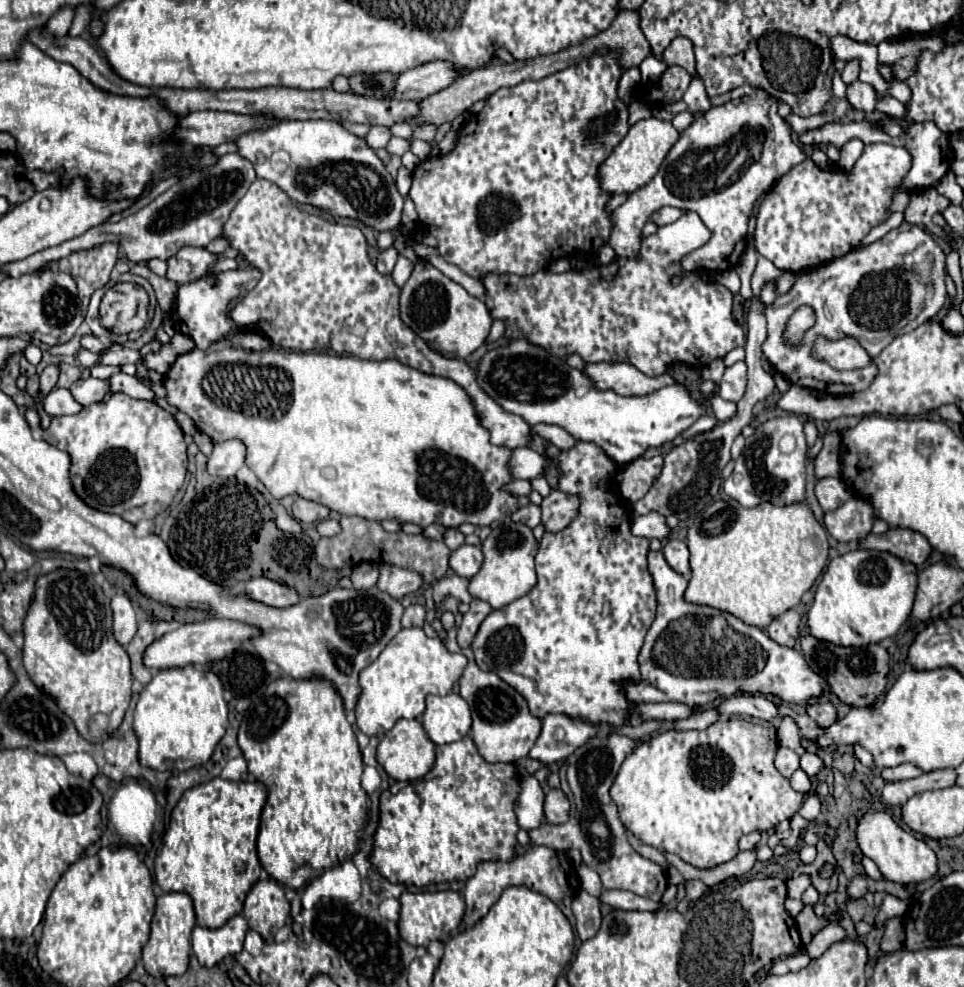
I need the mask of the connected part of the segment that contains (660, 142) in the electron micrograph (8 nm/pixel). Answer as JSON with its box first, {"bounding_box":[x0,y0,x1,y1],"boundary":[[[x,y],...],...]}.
{"bounding_box":[600,118,680,194],"boundary":[[[646,118],[646,120],[640,120],[634,126],[630,126],[626,138],[618,144],[618,148],[612,152],[612,156],[600,168],[602,188],[612,194],[622,194],[622,192],[630,194],[636,188],[648,184],[656,176],[656,172],[658,172],[662,160],[666,158],[666,154],[670,152],[670,148],[678,142],[678,136],[680,134],[672,126],[672,122],[666,122],[660,118]]]}

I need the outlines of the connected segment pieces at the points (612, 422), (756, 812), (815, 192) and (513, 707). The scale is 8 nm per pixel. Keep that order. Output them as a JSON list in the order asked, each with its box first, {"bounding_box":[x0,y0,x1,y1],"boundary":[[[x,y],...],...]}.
[{"bounding_box":[478,340,704,464],"boundary":[[[512,340],[500,348],[486,352],[478,364],[478,382],[504,410],[522,416],[530,426],[540,422],[562,426],[576,440],[598,444],[616,464],[628,464],[636,460],[646,452],[646,448],[660,448],[690,428],[704,414],[704,400],[692,396],[684,384],[672,384],[646,396],[620,396],[612,390],[602,392],[592,386],[582,370],[570,368],[566,360],[554,358],[546,350],[532,346],[526,340]]]},{"bounding_box":[610,718,804,870],"boundary":[[[742,718],[720,720],[706,730],[666,730],[644,742],[622,762],[610,788],[620,820],[644,844],[674,854],[700,870],[714,870],[738,854],[738,840],[750,832],[768,832],[790,820],[802,806],[804,796],[790,786],[776,768],[776,732],[772,726]]]},{"bounding_box":[754,144,912,272],"boundary":[[[868,144],[850,172],[842,168],[818,168],[810,158],[786,172],[770,188],[756,215],[754,244],[759,254],[778,270],[804,272],[854,250],[878,224],[888,220],[894,196],[904,190],[902,180],[910,170],[912,156],[902,146]]]},{"bounding_box":[460,660,542,762],"boundary":[[[470,660],[460,678],[460,696],[470,704],[472,740],[486,762],[516,762],[518,758],[528,756],[540,734],[542,720],[530,714],[526,700],[512,686],[494,672],[482,672],[478,664]]]}]

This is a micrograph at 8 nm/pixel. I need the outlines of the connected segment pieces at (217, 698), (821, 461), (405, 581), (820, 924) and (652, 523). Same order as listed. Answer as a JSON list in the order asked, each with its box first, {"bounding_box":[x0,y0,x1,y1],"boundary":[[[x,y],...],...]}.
[{"bounding_box":[134,664,228,772],"boundary":[[[192,664],[182,668],[156,670],[152,680],[140,692],[140,700],[134,710],[134,732],[138,736],[138,746],[140,746],[140,764],[162,772],[170,768],[188,770],[208,762],[216,744],[226,734],[228,726],[228,704],[222,692],[224,692],[222,682],[214,672],[198,670]]]},{"bounding_box":[814,432,840,480],"boundary":[[[828,432],[824,436],[824,448],[814,460],[816,480],[826,476],[840,476],[840,434]]]},{"bounding_box":[378,564,424,598],"boundary":[[[380,564],[378,588],[388,592],[392,598],[402,598],[406,594],[412,594],[420,590],[422,584],[424,584],[422,576],[414,570],[398,568],[394,564]]]},{"bounding_box":[796,906,828,942],"boundary":[[[806,906],[798,916],[796,916],[796,924],[798,924],[798,932],[802,942],[810,942],[810,938],[828,924],[826,918],[816,918],[816,914],[812,912],[812,906]]]},{"bounding_box":[632,512,672,540],"boundary":[[[648,512],[646,516],[636,516],[632,520],[632,534],[634,536],[664,540],[670,536],[670,532],[672,532],[672,528],[668,526],[664,516],[658,516],[658,512]]]}]

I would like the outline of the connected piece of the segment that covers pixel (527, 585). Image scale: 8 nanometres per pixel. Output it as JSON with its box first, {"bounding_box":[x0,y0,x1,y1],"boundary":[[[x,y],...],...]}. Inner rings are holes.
{"bounding_box":[468,522,538,610],"boundary":[[[522,522],[510,524],[496,524],[492,532],[482,542],[484,562],[476,576],[470,578],[468,592],[474,598],[486,600],[494,610],[506,608],[510,602],[526,596],[536,584],[536,570],[534,570],[534,556],[538,552],[538,540],[532,534],[532,528]]]}

